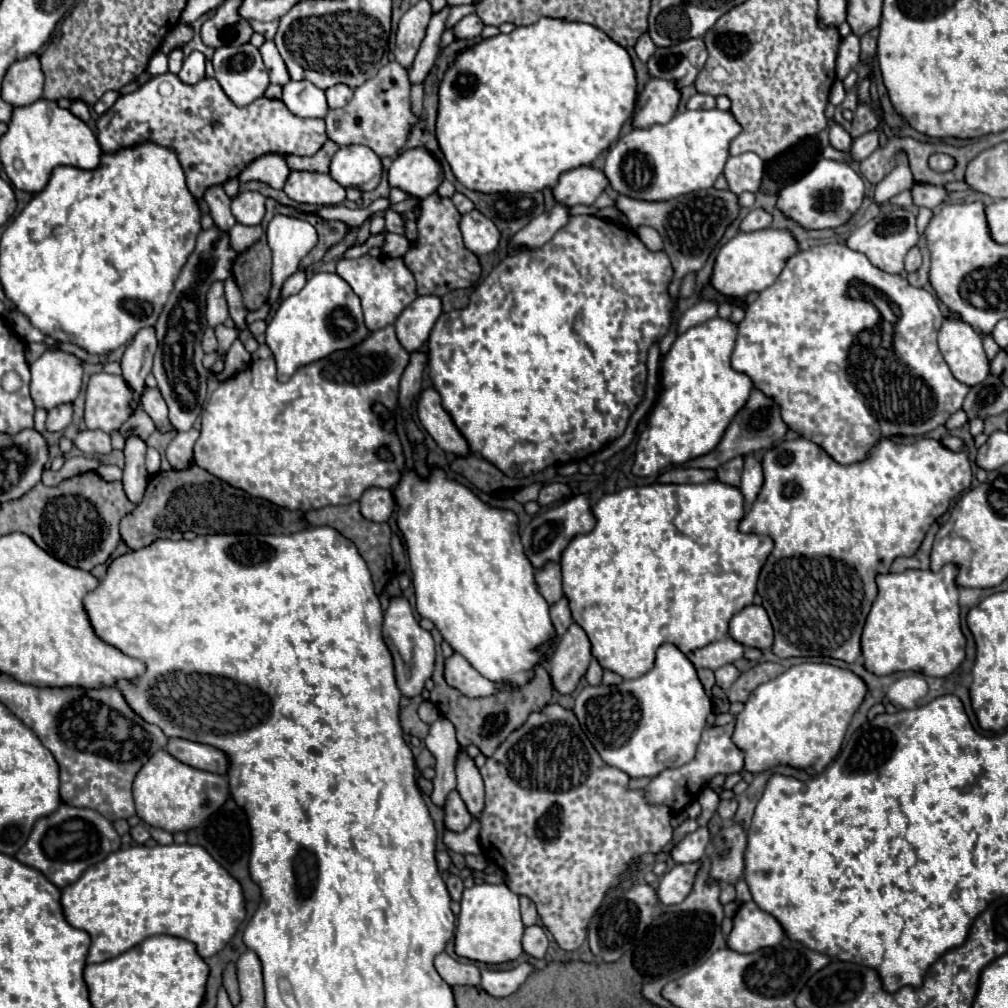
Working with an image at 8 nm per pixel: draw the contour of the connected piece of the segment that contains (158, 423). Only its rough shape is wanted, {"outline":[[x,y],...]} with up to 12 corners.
{"outline":[[157,388],[143,394],[145,412],[159,432],[171,432],[167,404]]}

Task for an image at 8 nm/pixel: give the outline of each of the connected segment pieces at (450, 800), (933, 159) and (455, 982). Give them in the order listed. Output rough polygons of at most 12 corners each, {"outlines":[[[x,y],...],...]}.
{"outlines":[[[457,790],[445,800],[445,826],[467,830],[473,816]],[[931,154],[929,168],[949,172],[955,168],[955,158],[949,154]],[[447,952],[435,958],[439,976],[449,986],[479,986],[479,968]]]}

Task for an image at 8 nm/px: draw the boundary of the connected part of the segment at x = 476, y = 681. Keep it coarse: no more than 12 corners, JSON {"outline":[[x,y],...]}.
{"outline":[[461,654],[445,660],[445,680],[469,698],[501,692]]}

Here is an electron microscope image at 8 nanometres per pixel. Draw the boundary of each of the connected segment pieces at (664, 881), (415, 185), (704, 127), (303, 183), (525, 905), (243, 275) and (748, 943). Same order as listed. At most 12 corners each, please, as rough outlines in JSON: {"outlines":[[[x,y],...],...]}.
{"outlines":[[[701,862],[677,864],[661,876],[661,904],[679,904],[691,892]],[[425,148],[401,152],[389,184],[419,200],[443,168]],[[731,110],[635,128],[605,176],[637,200],[711,188],[741,132]],[[291,170],[283,192],[299,204],[335,206],[345,188],[329,174]],[[527,896],[519,898],[523,924],[531,926],[537,922],[537,910]],[[265,236],[237,256],[233,276],[247,310],[267,302],[271,248]],[[751,900],[727,938],[749,954],[785,938],[783,926]]]}

